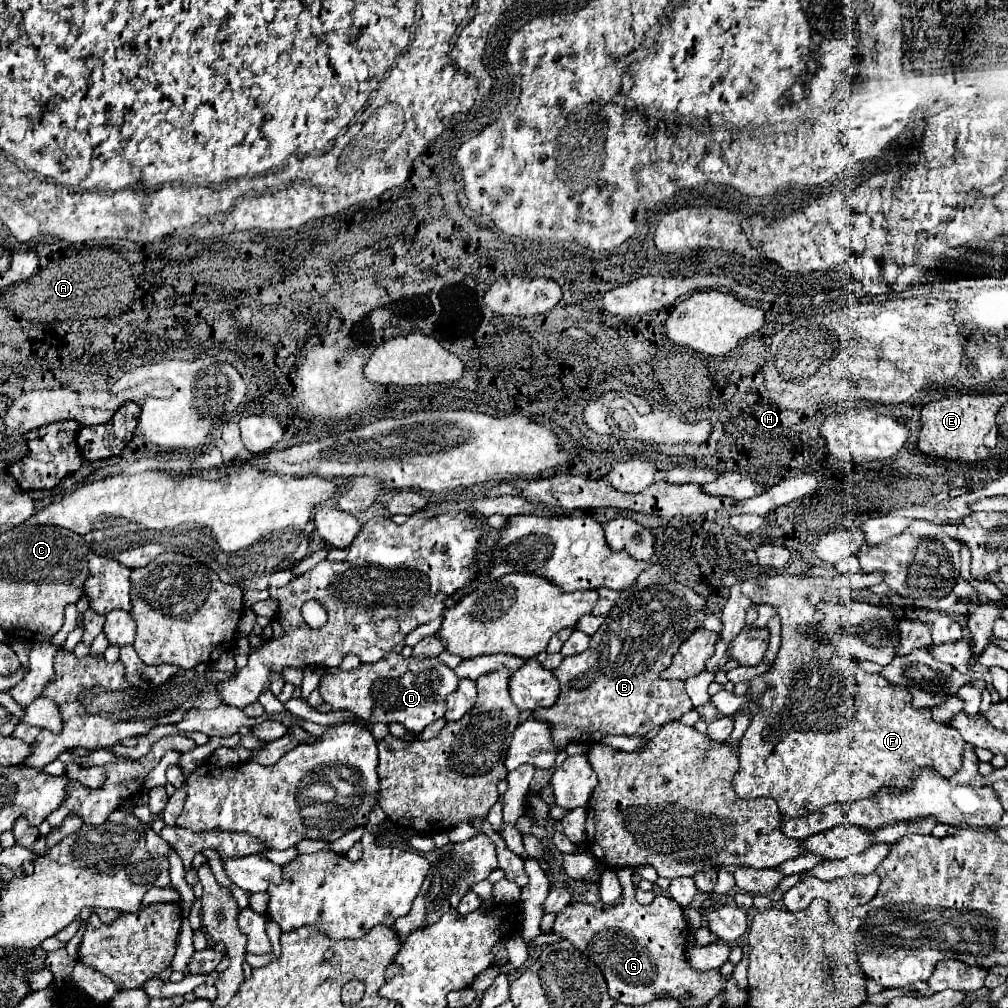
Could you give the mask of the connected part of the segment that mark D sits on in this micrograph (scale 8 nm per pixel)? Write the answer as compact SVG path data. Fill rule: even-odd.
M388 652L388 656L378 660L376 664L360 664L356 670L350 670L350 672L340 670L338 674L324 676L324 680L320 682L320 692L322 692L324 702L328 702L332 710L352 710L356 716L364 718L370 724L398 722L412 732L422 732L424 726L444 716L446 696L458 688L458 680L460 678L456 676L456 672L440 664L438 658L436 660L412 660L412 658L404 658L402 654Z

